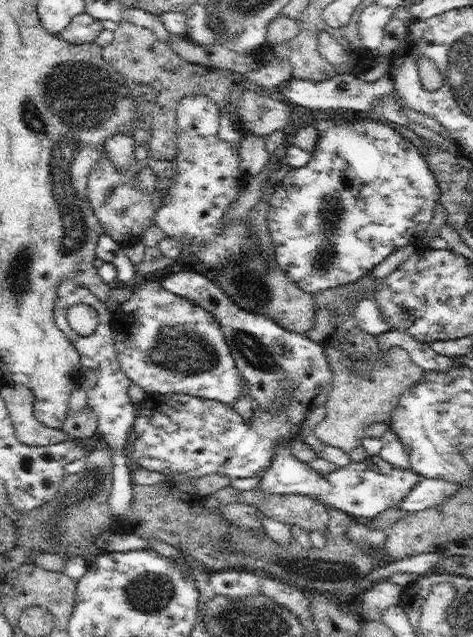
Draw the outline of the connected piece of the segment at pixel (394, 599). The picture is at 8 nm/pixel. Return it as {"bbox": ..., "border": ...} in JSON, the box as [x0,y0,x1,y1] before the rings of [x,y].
{"bbox":[363,579,404,621],"border":[[[389,579],[370,585],[363,592],[363,617],[365,621],[379,620],[382,611],[392,605],[400,605],[400,597],[404,587],[391,583]]]}

